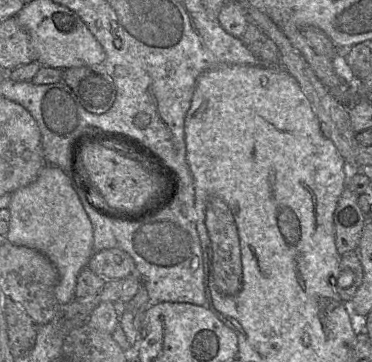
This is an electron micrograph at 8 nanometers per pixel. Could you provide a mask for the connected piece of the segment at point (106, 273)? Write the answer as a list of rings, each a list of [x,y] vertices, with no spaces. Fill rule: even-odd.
[[[119,247],[94,252],[87,268],[105,279],[123,280],[128,276],[137,276],[133,258]]]

